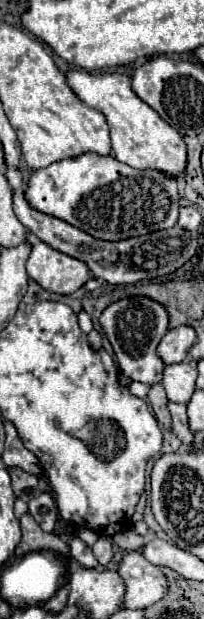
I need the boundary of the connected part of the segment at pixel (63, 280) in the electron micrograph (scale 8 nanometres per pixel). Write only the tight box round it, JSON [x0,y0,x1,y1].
[27,241,89,295]

